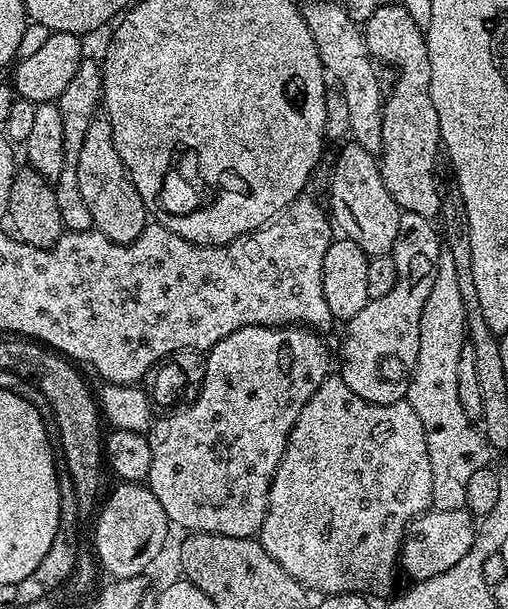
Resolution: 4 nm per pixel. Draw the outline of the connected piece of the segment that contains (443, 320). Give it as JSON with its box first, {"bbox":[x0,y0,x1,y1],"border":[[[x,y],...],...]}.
{"bbox":[407,250,491,510],"border":[[[443,250],[439,254],[438,272],[431,294],[423,302],[418,360],[407,395],[409,405],[415,414],[419,414],[419,422],[423,422],[427,454],[431,458],[432,507],[439,510],[465,508],[467,482],[475,475],[475,470],[488,468],[491,464],[488,440],[475,427],[474,421],[463,414],[463,406],[459,402],[459,358],[466,342],[463,294],[459,294],[459,282],[455,282],[455,258]]]}

